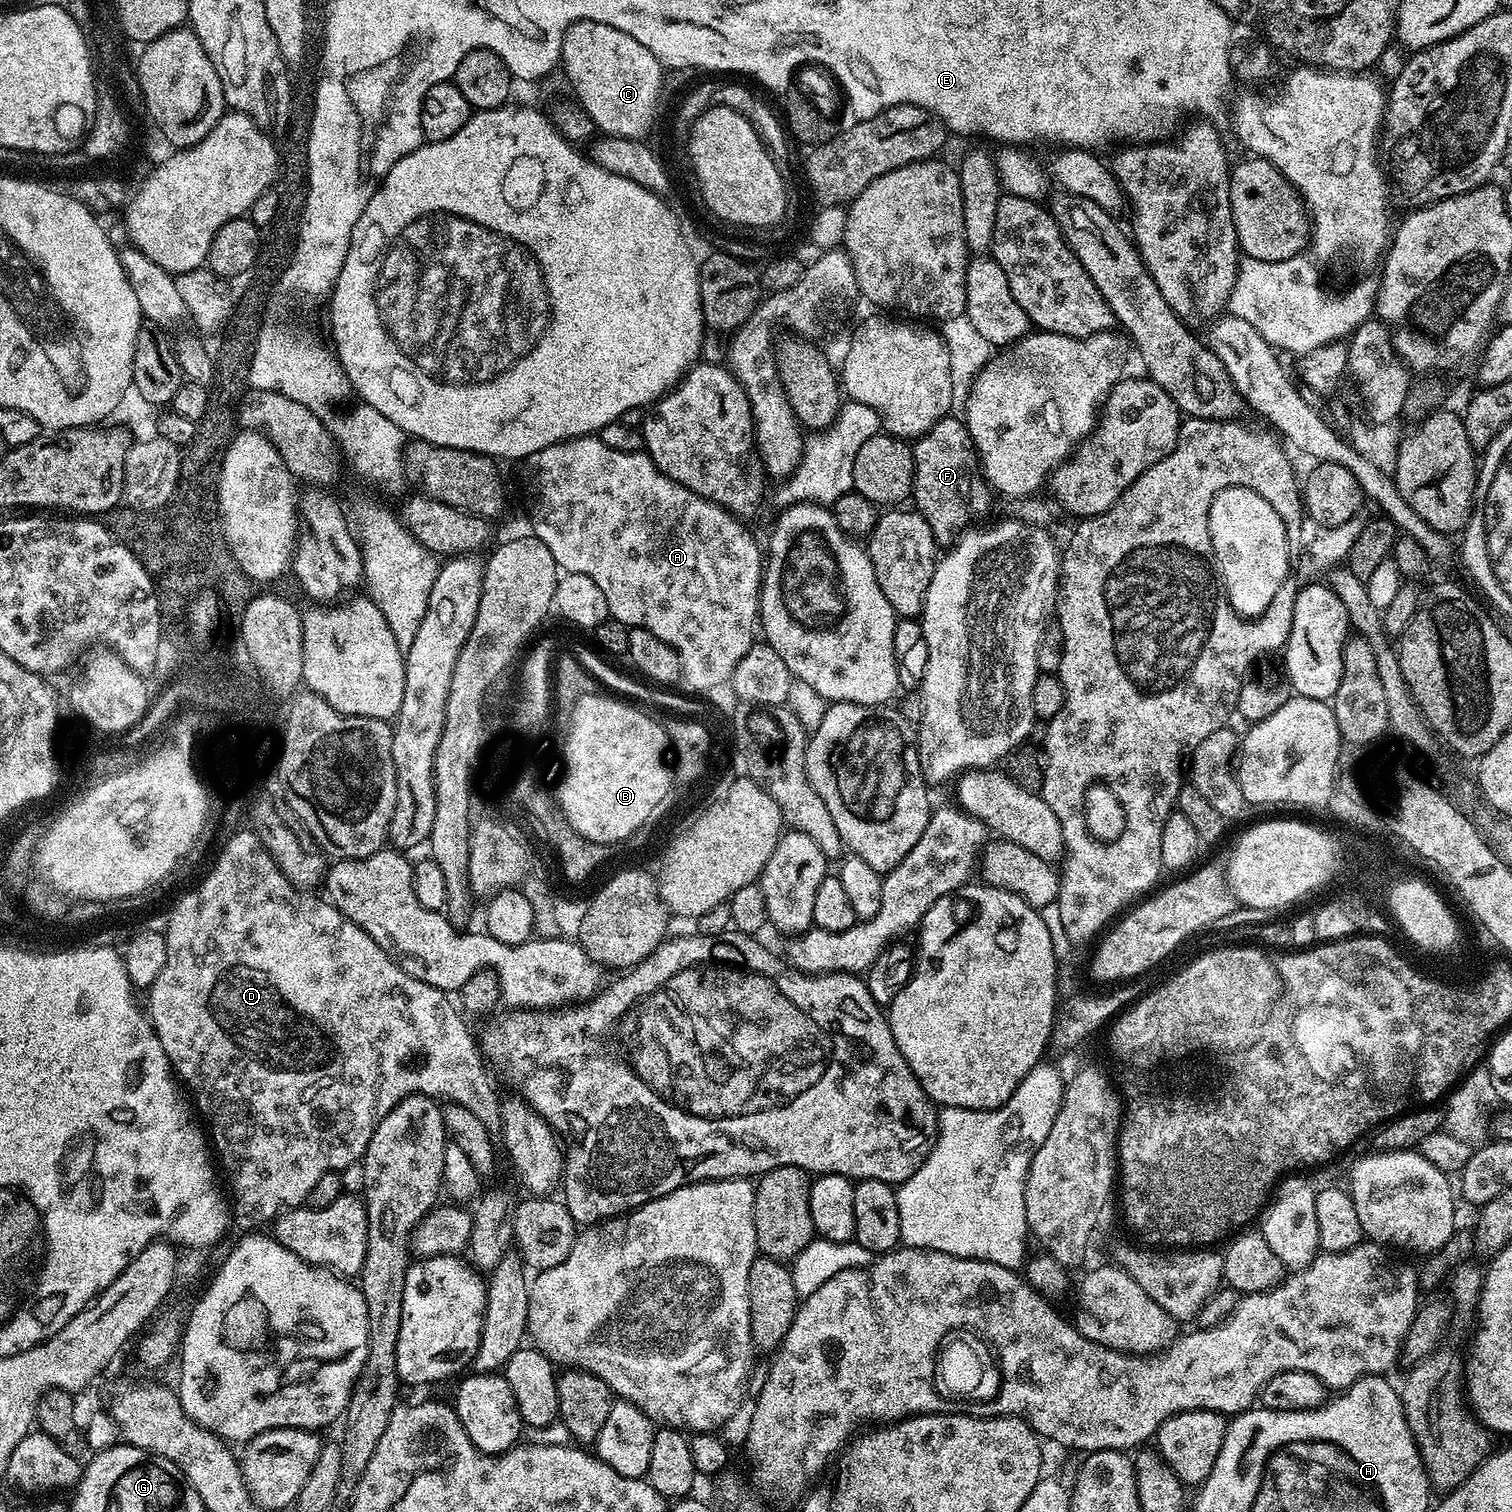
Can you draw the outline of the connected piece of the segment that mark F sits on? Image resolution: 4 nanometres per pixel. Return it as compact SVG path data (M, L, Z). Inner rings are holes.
M952 414L942 417L932 429L915 441L912 449L914 482L912 483L911 499L916 500L915 511L919 512L922 518L926 518L937 545L940 546L951 545L969 525L976 522L971 522L971 520L978 519L987 510L988 503L994 499L988 481L985 480L984 474L980 470L980 462L968 433L968 425L964 423L963 419L956 417L955 420L954 417L955 415Z

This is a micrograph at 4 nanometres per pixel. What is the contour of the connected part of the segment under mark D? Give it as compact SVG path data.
M238 830L220 849L220 857L213 862L208 877L196 884L199 892L192 894L185 891L184 897L173 906L172 913L168 916L168 928L164 932L166 966L162 966L162 974L158 974L152 987L147 989L146 1015L152 1022L158 1042L162 1042L162 1050L166 1050L166 1058L172 1064L173 1073L182 1081L190 1096L192 1091L195 1111L202 1120L204 1115L203 1123L206 1125L211 1147L218 1157L219 1167L222 1172L224 1167L224 1172L232 1183L230 1212L236 1215L237 1222L244 1230L260 1230L263 1229L260 1228L263 1224L271 1225L281 1212L301 1207L322 1174L343 1173L344 1168L350 1167L355 1160L357 1163L363 1157L368 1139L374 1134L378 1122L382 1122L388 1111L407 1096L419 1094L440 1102L461 1104L489 1130L499 1129L501 1097L496 1096L496 1088L488 1077L481 1045L472 1037L467 1024L469 1021L461 1015L453 1001L453 1005L448 1001L451 1000L449 993L403 972L384 953L382 946L378 946L378 942L370 938L370 934L347 920L327 899L319 900L318 897L295 888L288 881L287 874L280 869L283 868L281 861L269 854L268 848L255 831Z

